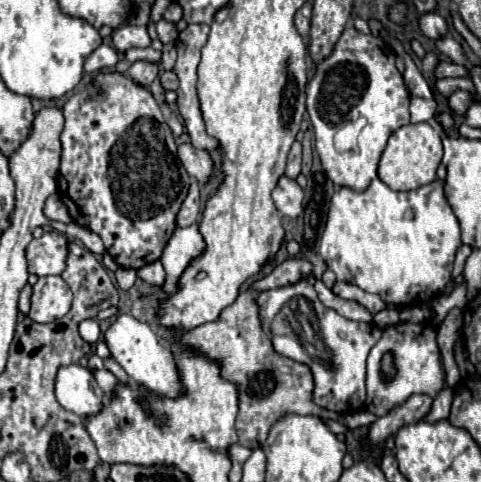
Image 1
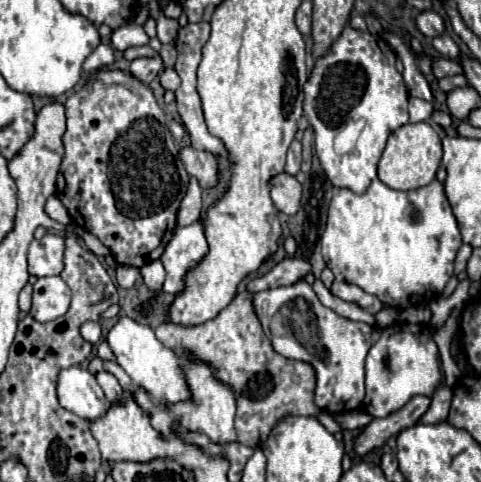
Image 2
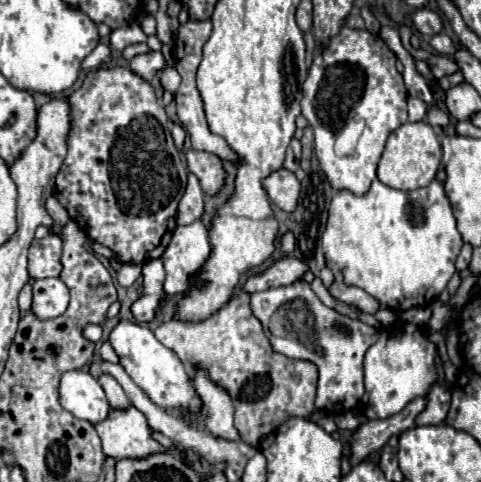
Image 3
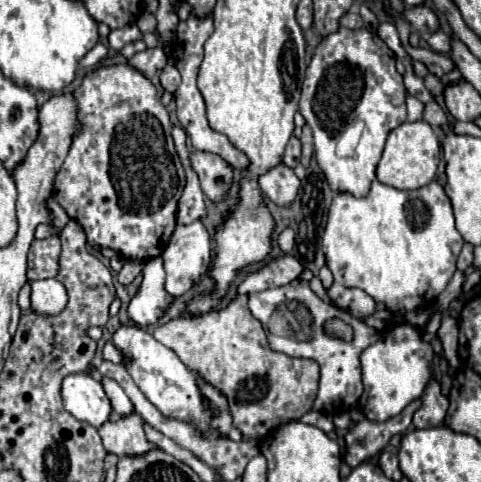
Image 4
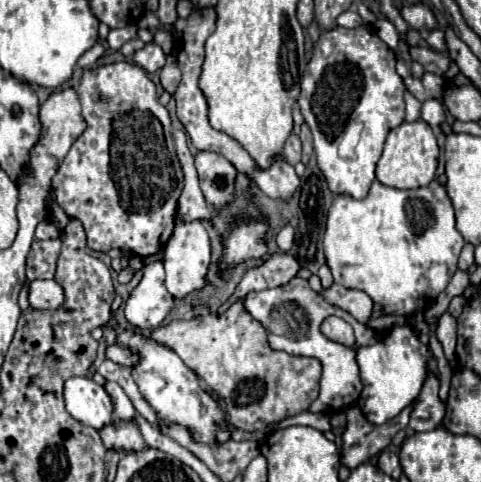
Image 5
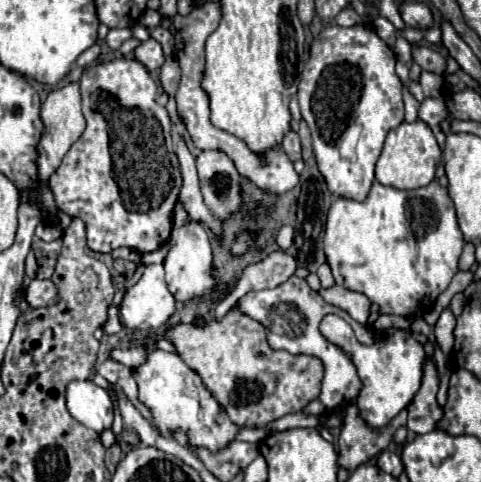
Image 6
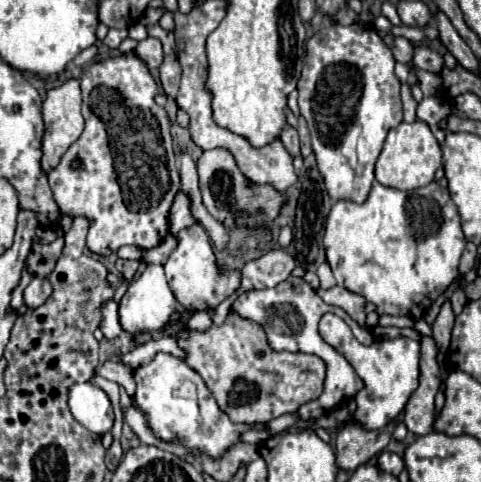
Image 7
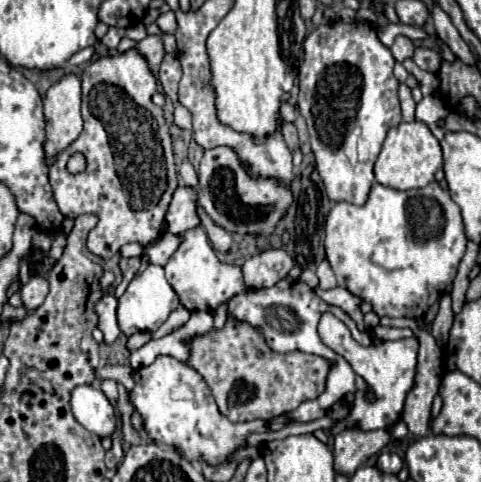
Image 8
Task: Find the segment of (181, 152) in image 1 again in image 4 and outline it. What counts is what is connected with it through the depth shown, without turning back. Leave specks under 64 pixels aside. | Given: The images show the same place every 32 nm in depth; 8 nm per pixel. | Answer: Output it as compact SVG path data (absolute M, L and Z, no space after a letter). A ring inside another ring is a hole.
M194 152L190 154L190 158L200 178L202 192L208 196L208 200L220 202L224 196L228 196L234 176L230 164L222 156L216 156L212 152Z

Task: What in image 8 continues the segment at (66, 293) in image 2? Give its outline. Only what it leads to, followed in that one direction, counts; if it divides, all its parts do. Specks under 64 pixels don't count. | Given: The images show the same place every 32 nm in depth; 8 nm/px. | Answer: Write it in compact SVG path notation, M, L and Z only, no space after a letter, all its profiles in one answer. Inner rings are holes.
M44 276L30 278L30 282L20 288L22 306L24 306L26 310L36 310L36 308L44 302L46 294L48 294L48 280L46 280Z

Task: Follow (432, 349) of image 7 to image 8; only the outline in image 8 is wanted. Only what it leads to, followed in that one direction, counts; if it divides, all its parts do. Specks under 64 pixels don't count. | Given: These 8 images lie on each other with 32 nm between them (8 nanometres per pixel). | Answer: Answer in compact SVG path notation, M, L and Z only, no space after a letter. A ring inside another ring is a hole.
M380 318L382 326L390 326L390 328L410 328L414 332L414 336L420 342L420 352L418 352L418 364L416 364L416 388L412 388L412 392L408 392L408 400L404 402L404 412L402 412L402 420L408 424L410 434L414 436L426 436L428 434L428 420L430 420L430 408L432 408L432 400L438 393L440 385L440 375L442 375L442 350L436 344L434 336L430 334L430 330L422 328L416 320L412 318Z

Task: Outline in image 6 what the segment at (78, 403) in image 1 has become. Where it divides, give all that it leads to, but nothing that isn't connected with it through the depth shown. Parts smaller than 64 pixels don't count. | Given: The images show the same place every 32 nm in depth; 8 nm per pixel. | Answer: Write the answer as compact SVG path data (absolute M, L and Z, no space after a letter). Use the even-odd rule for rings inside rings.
M92 380L70 382L66 388L66 406L80 424L92 428L98 434L112 426L112 400L108 392L96 386Z

